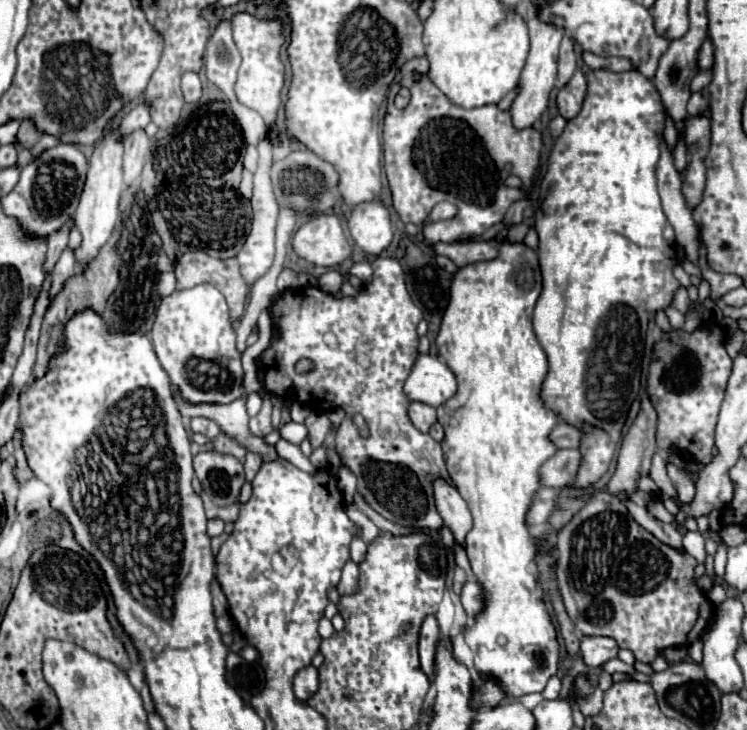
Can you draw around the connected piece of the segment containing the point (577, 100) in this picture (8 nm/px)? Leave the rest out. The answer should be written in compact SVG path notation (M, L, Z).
M578 69L572 79L560 89L558 93L558 111L564 119L572 119L578 115L578 111L582 109L586 97L586 77L584 73Z

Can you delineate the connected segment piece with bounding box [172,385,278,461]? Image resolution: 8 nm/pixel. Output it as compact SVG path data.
M172 385L172 393L178 399L178 409L180 409L182 417L208 417L220 427L222 433L236 439L246 451L260 455L262 461L278 459L278 451L274 445L266 443L264 437L252 435L252 431L248 427L250 417L246 413L246 395L232 403L220 405L220 403L188 403L182 399L180 389L174 385Z

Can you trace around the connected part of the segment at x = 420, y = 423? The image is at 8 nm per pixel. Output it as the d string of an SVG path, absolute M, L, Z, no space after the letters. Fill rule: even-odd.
M414 401L410 403L410 419L422 433L428 433L430 427L436 423L436 409Z

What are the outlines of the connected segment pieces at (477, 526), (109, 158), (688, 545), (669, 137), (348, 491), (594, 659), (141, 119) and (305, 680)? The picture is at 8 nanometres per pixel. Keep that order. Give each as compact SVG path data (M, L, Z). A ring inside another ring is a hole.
M502 241L496 259L464 265L454 273L450 283L450 301L436 337L438 353L446 359L446 365L458 381L456 395L438 407L438 423L446 431L442 451L448 473L474 517L474 527L466 537L466 551L472 571L486 593L486 607L474 623L466 627L464 639L474 653L476 671L496 677L510 697L542 691L548 679L556 675L560 661L556 627L546 611L546 603L536 601L530 593L536 589L536 575L530 565L536 555L536 541L530 539L524 523L534 491L540 487L538 467L556 453L548 433L558 423L558 415L546 409L540 399L548 361L534 335L530 313L540 291L542 277L536 251L524 243Z
M114 129L106 133L106 137L102 141L98 141L98 145L94 145L94 153L88 165L88 177L86 177L86 185L84 185L84 193L80 197L80 205L76 209L76 227L82 235L82 243L80 247L74 249L74 257L76 257L76 271L84 273L88 263L92 259L96 259L96 255L100 253L100 249L104 247L104 243L110 239L114 225L118 221L118 201L122 195L122 141L114 141Z
M686 531L684 533L684 549L688 555L692 555L698 563L706 561L706 551L704 551L704 537L700 533Z
M666 115L666 121L664 121L664 139L666 139L666 143L670 145L670 149L674 147L676 139L678 139L678 129L676 129L676 125L674 125L674 119L670 119L668 115Z
M344 465L338 471L338 487L340 487L342 495L344 495L344 501L352 503L352 497L356 493L356 481L354 481L354 475Z
M582 637L580 649L588 667L602 667L618 655L618 645L610 637Z
M138 103L134 109L130 109L122 119L120 119L120 125L118 125L118 131L122 137L130 135L132 131L136 129L144 129L146 125L150 123L150 113L146 109L146 103Z
M308 665L300 669L294 677L294 695L302 701L308 701L318 691L318 671L316 667Z

